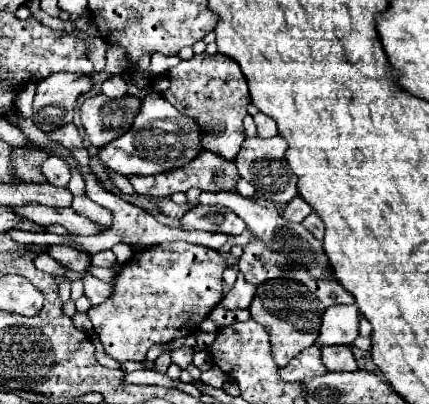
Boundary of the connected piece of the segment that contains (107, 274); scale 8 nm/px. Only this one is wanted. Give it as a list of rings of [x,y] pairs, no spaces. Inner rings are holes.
[[[88,266],[86,268],[86,272],[88,274],[92,274],[92,276],[96,276],[96,278],[100,278],[100,280],[104,280],[104,282],[108,282],[108,284],[114,284],[114,270],[112,268],[98,268],[98,266]]]

